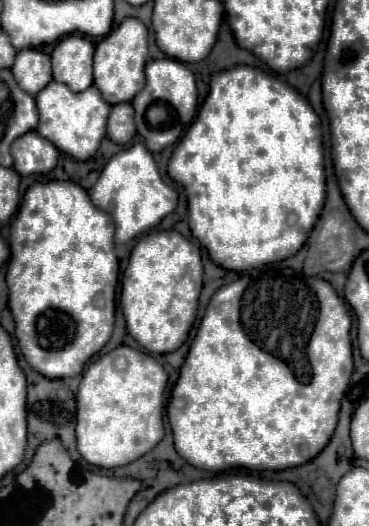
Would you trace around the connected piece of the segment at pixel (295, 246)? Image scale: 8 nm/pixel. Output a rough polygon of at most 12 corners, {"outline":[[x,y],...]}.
{"outline":[[259,68],[217,72],[167,174],[215,264],[305,244],[317,114]]}

